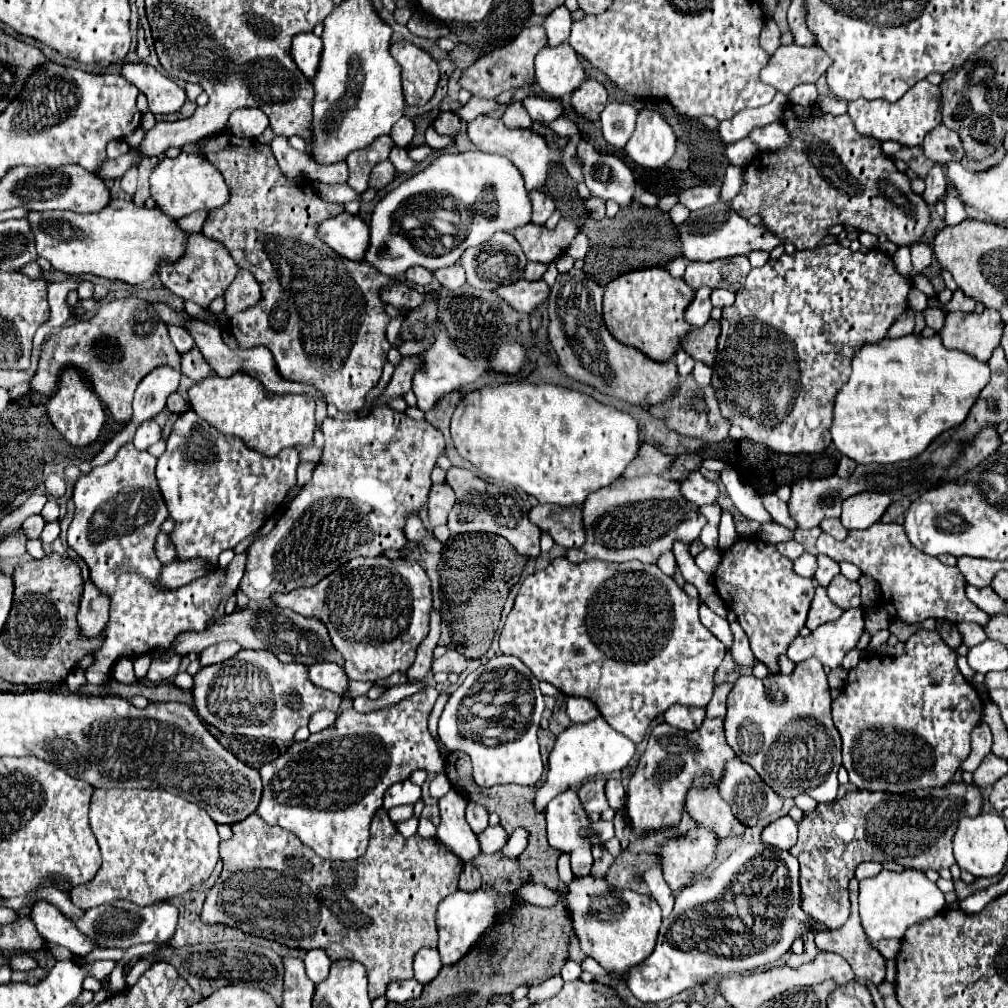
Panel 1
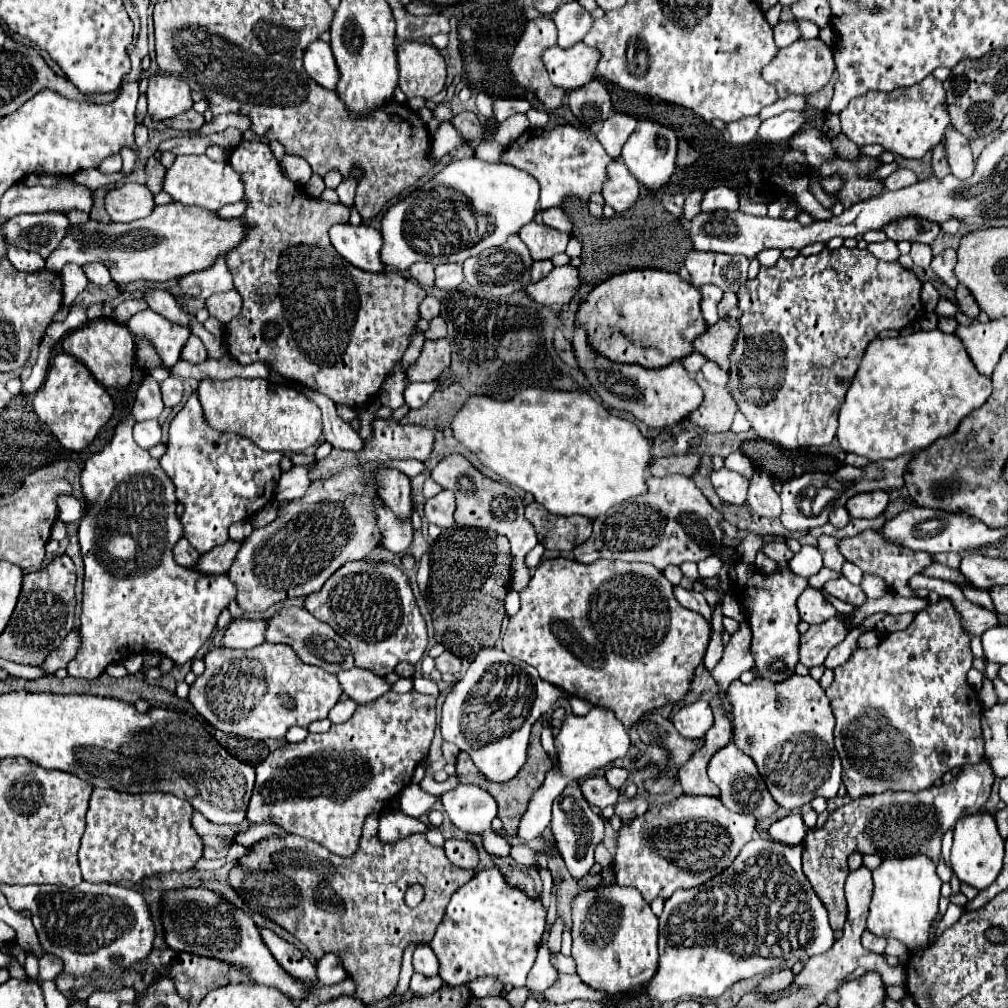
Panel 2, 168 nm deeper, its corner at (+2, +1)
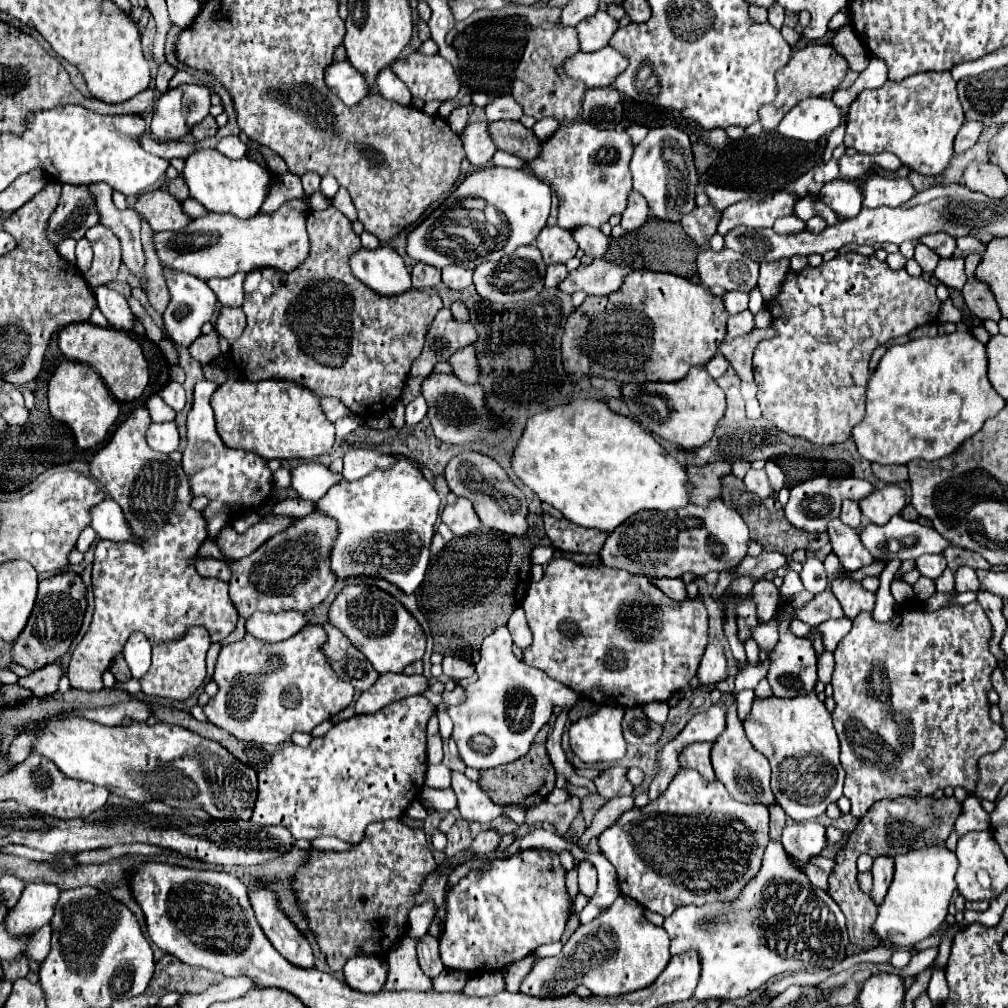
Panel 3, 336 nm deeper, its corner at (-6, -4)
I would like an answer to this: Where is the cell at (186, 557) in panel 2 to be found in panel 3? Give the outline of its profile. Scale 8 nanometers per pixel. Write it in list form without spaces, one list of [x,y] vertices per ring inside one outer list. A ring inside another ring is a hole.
[[[199,560],[197,562],[197,572],[201,576],[209,576],[209,578],[219,578],[223,582],[229,582],[231,580],[231,570],[227,564],[219,562],[219,560]]]

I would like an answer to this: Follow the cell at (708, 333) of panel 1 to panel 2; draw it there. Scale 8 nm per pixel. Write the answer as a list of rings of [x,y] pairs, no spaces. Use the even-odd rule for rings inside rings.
[[[719,319],[715,325],[707,327],[703,335],[699,335],[693,341],[693,347],[697,353],[707,357],[709,361],[715,361],[721,369],[729,369],[729,353],[731,345],[739,333],[739,321],[737,319]]]

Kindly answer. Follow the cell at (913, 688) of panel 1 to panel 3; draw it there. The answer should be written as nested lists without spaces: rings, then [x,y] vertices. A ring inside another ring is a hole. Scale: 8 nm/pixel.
[[[971,602],[967,606],[961,604],[951,604],[947,608],[935,610],[935,612],[925,612],[923,608],[899,608],[897,614],[887,620],[887,622],[877,622],[873,618],[873,612],[859,612],[859,616],[853,618],[853,628],[851,632],[843,638],[843,642],[835,648],[835,672],[833,672],[833,700],[835,700],[835,710],[833,710],[833,724],[841,742],[841,766],[847,772],[845,778],[845,796],[851,802],[851,816],[863,818],[865,812],[879,800],[883,798],[923,798],[923,796],[933,796],[937,790],[945,790],[947,786],[951,788],[965,788],[967,794],[973,794],[979,782],[979,758],[983,754],[995,752],[1001,748],[1005,742],[1005,732],[999,724],[995,724],[989,718],[989,690],[991,686],[991,672],[997,668],[997,658],[989,650],[989,642],[993,636],[991,622],[987,614],[983,612],[979,602]]]

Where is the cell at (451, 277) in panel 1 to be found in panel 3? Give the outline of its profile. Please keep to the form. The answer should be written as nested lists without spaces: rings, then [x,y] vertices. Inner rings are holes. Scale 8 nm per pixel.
[[[447,266],[443,268],[443,284],[451,290],[465,290],[467,286],[473,284],[473,270],[463,270],[457,266]]]

